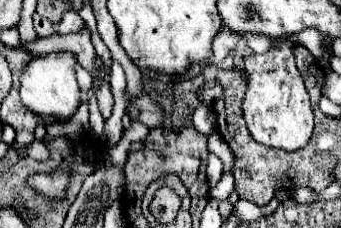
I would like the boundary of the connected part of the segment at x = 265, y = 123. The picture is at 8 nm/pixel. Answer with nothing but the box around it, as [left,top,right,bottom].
[243,42,313,150]

